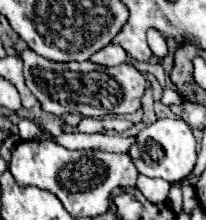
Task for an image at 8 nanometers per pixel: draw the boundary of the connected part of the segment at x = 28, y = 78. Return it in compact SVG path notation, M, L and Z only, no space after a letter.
M25 48L21 52L23 74L27 88L41 102L41 108L51 114L79 112L81 116L103 118L107 114L131 114L141 108L141 98L147 88L147 78L131 64L105 68L93 62L51 62Z

